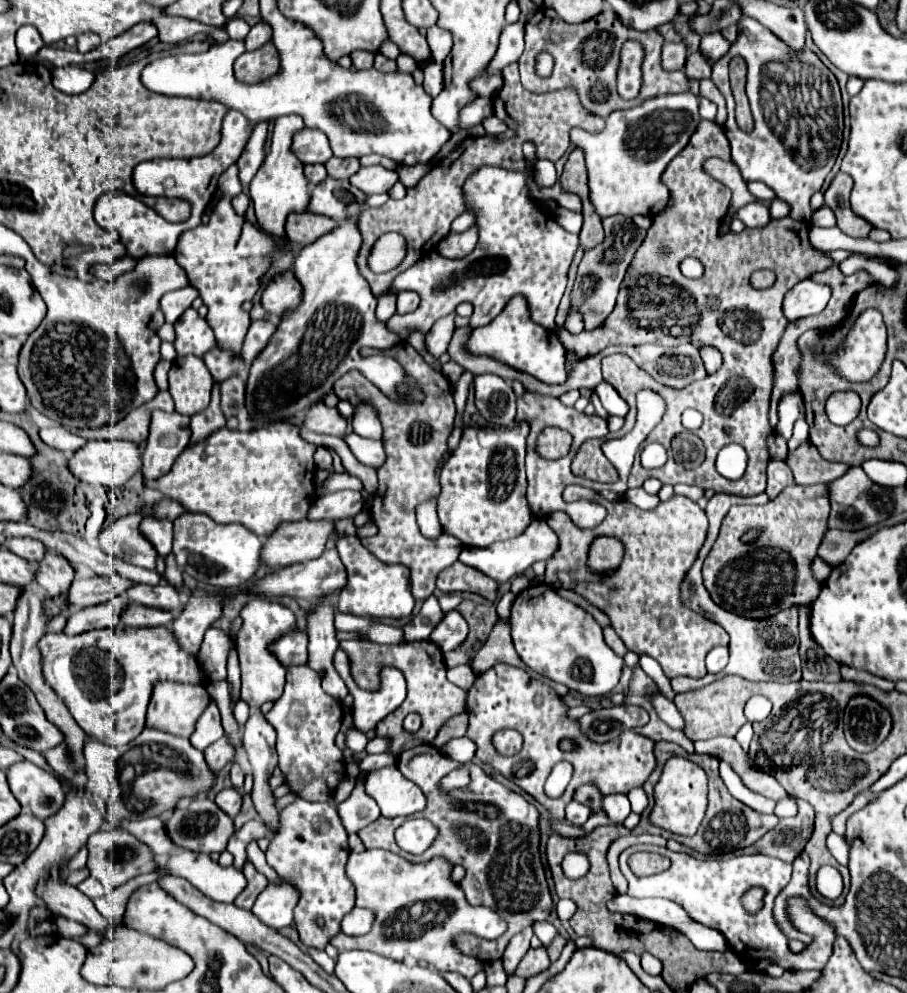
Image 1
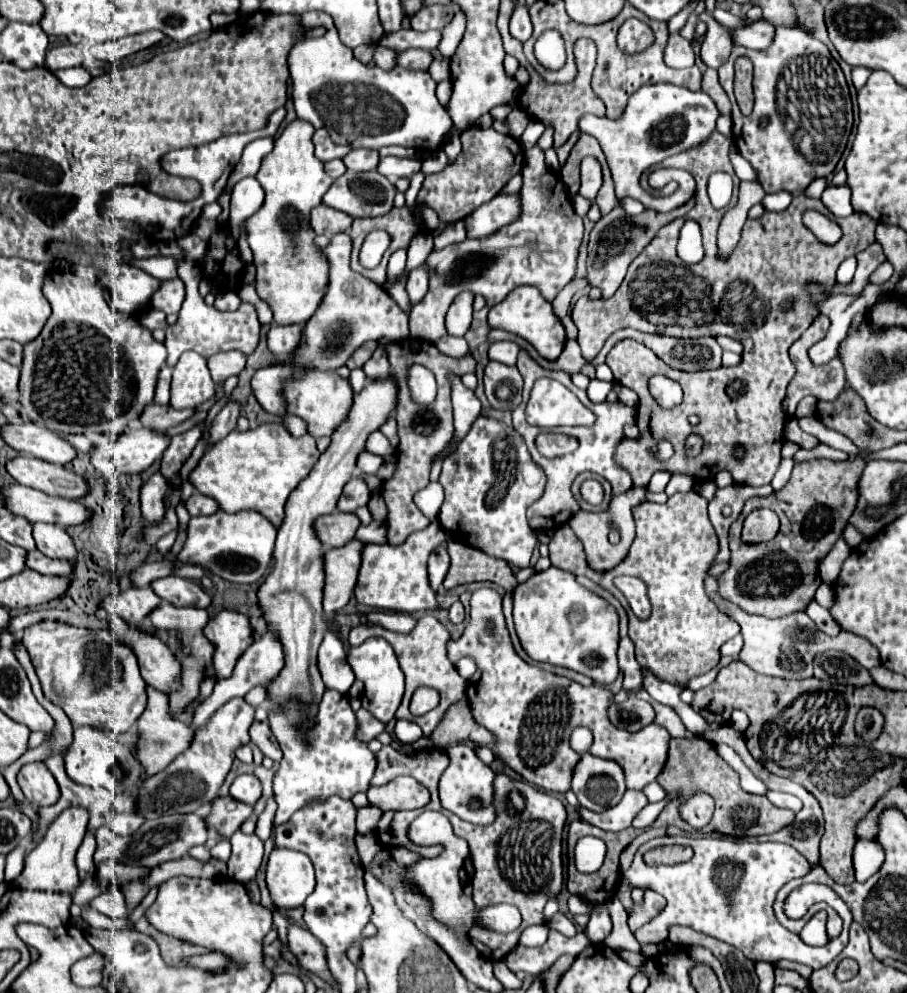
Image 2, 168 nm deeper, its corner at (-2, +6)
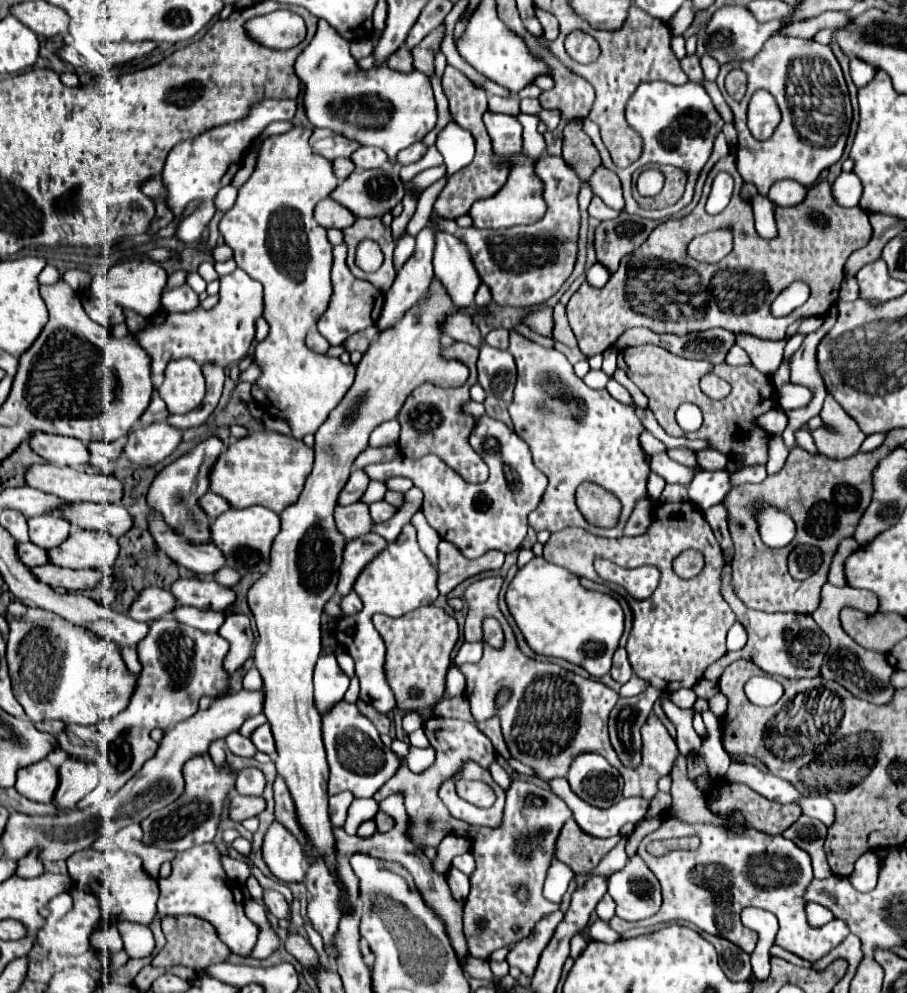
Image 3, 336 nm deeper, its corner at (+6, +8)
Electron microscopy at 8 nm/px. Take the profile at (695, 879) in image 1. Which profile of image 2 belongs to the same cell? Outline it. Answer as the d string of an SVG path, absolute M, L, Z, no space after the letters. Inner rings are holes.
M718 832L699 838L662 836L640 846L630 870L624 872L626 882L620 882L618 886L618 898L630 898L630 890L634 886L652 888L654 892L666 896L668 904L666 904L666 910L660 914L660 918L652 920L650 924L634 932L638 942L664 942L670 926L690 926L698 932L704 932L712 938L718 938L722 942L736 946L738 950L744 952L746 958L754 962L760 962L760 960L776 962L776 960L786 958L792 962L806 964L810 968L822 968L828 962L832 962L848 944L852 912L848 910L844 900L830 886L824 886L824 884L804 884L788 896L786 908L810 908L816 902L826 902L842 916L844 927L841 934L820 948L808 946L806 942L802 942L800 936L786 930L778 922L774 908L772 908L778 890L786 882L808 874L808 870L812 870L808 860L790 844L747 841L747 837L736 838ZM662 844L688 844L694 848L694 856L688 862L680 862L672 866L670 864L648 866L642 860L642 854ZM734 872L742 872L742 876L732 894Z

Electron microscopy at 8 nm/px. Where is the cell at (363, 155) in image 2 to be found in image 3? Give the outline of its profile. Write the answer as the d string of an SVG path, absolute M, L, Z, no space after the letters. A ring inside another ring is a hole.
M358 148L358 152L354 152L354 156L350 156L356 170L370 170L370 168L380 168L388 156L380 150L380 148Z

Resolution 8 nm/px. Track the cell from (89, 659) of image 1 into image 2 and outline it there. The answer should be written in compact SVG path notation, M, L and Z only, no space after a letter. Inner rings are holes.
M42 620L38 624L32 624L24 630L22 638L30 660L36 668L36 676L40 680L44 696L60 706L66 716L70 718L72 726L94 726L94 728L106 728L116 734L132 732L136 730L136 720L142 716L142 710L146 708L146 682L140 676L138 660L134 658L134 652L128 646L118 644L110 630L94 630L94 628L76 628L66 622L56 620Z

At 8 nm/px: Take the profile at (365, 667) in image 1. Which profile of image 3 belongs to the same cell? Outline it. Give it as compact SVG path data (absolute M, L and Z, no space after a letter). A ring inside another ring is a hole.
M422 606L400 618L376 614L372 622L386 642L386 678L396 696L396 708L418 712L422 722L430 720L430 716L434 716L434 706L442 700L446 690L444 676L450 664L450 652L458 640L456 620L442 608ZM412 688L422 690L422 696L418 700L410 698Z

